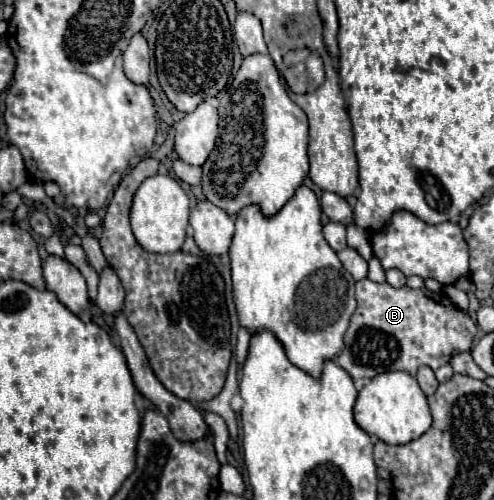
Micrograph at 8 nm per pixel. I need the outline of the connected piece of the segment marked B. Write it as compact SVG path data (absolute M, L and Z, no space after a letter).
M362 279L356 283L356 301L358 307L344 333L344 347L334 359L352 379L376 377L396 369L414 375L420 365L428 365L436 371L450 363L456 353L470 351L476 337L476 323L466 311L458 309L444 291L432 293L424 287L410 289L406 285L396 289L388 283Z

